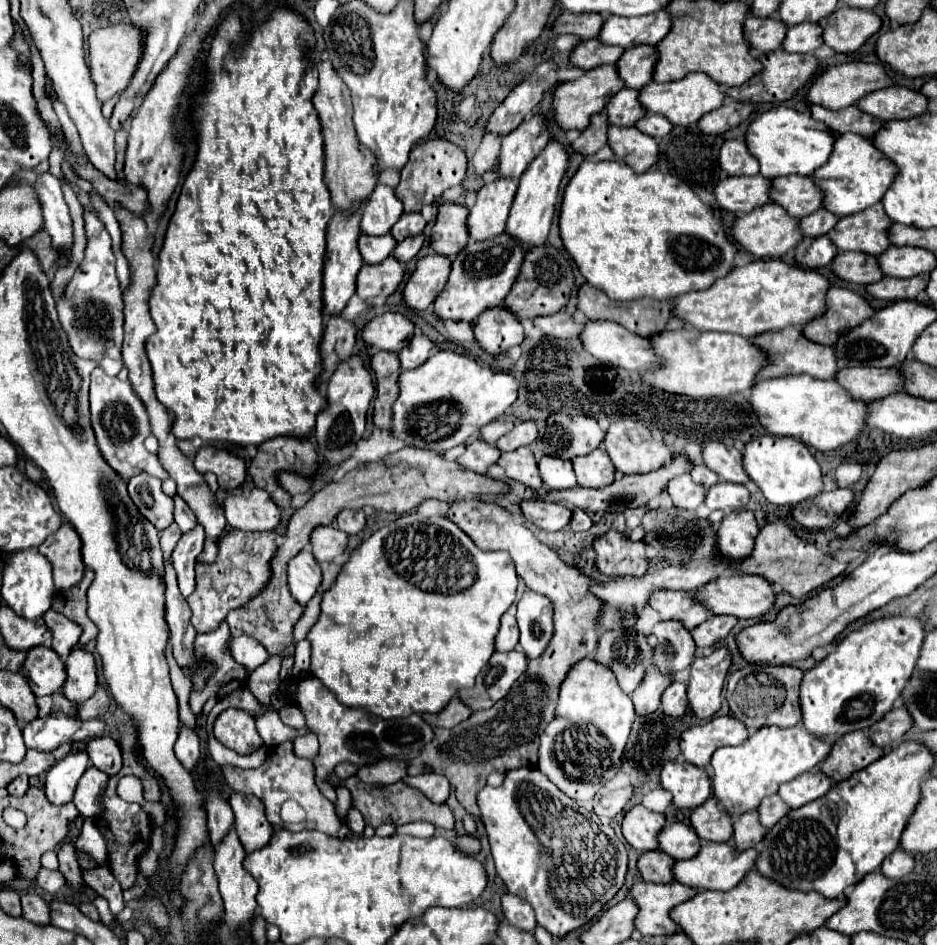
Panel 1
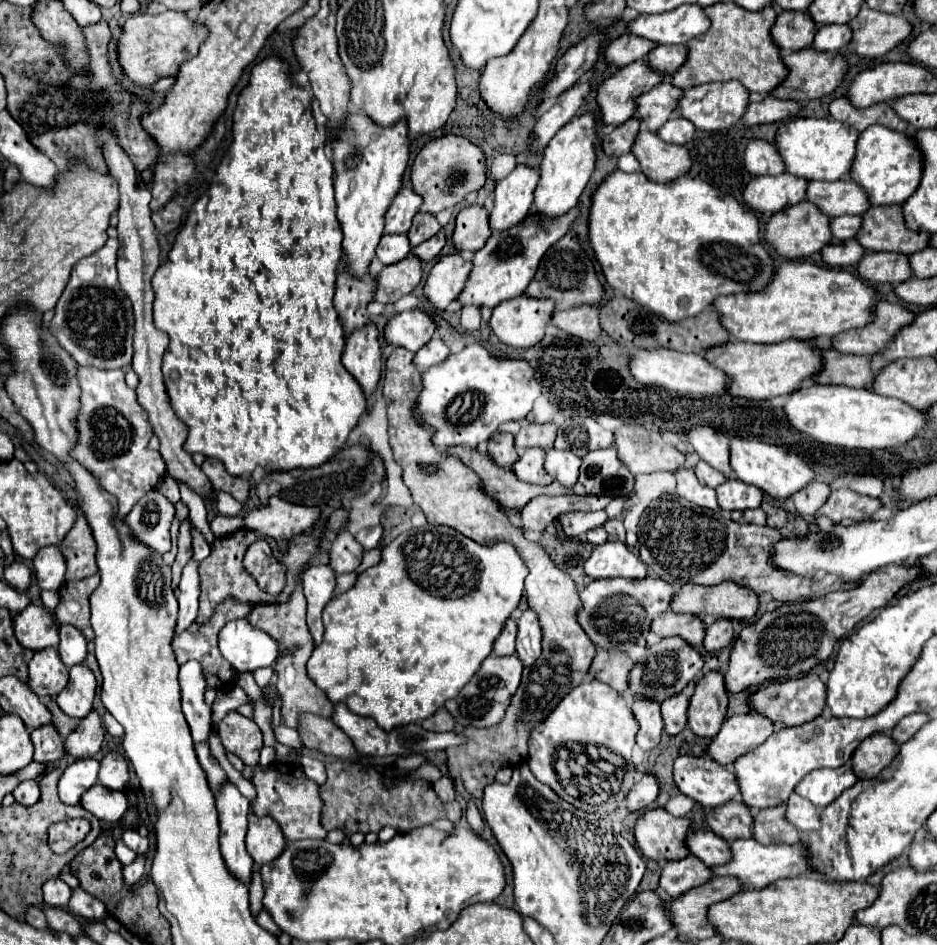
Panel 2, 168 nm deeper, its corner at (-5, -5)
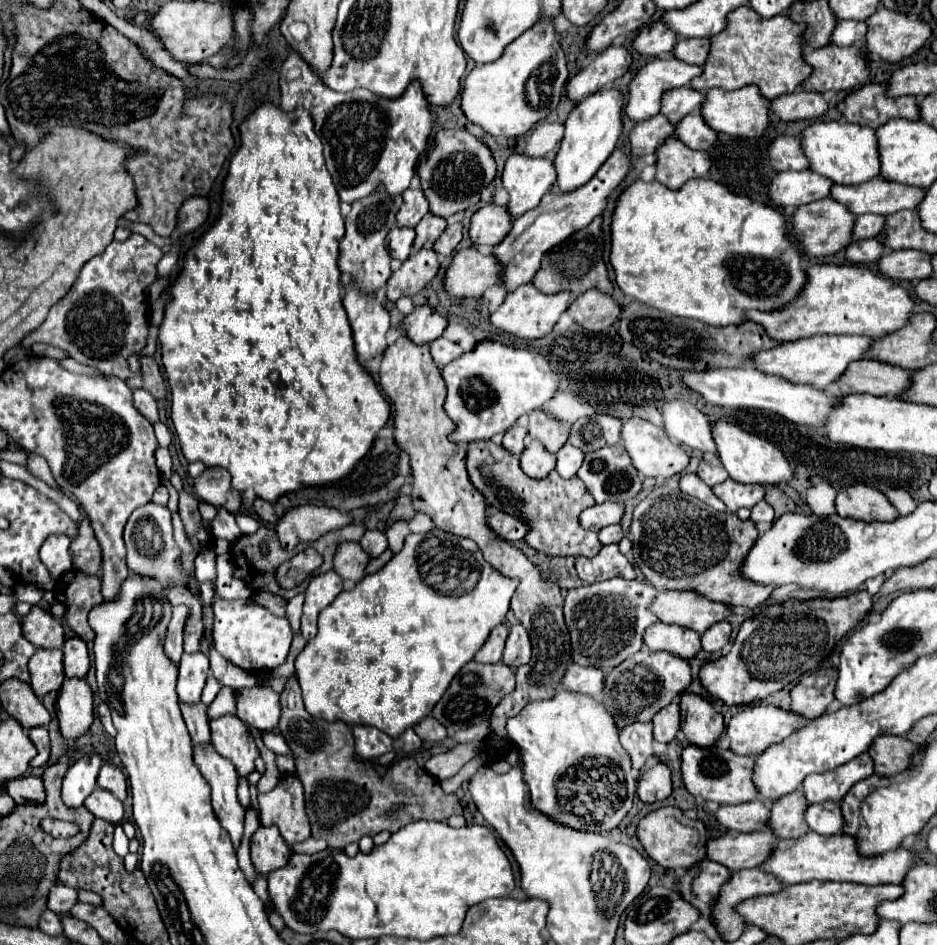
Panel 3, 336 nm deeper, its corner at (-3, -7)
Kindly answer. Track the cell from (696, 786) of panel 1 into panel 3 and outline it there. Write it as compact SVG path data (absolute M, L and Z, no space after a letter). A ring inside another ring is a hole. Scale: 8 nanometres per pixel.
M687 745L681 755L681 773L685 789L693 797L701 797L705 801L713 801L719 805L735 805L753 801L757 797L757 791L753 789L751 781L751 769L753 769L753 757L737 757L729 753L729 749L723 747L693 747Z

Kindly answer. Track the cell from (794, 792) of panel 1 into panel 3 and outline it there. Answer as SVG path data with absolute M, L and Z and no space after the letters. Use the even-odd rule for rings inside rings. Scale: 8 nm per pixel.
M861 753L853 761L841 765L841 769L825 773L813 773L803 781L803 793L809 803L833 801L839 803L845 793L861 779L873 775L873 761L869 753Z

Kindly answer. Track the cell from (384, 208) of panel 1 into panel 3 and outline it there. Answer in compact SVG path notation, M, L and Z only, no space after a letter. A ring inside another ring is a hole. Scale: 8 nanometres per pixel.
M407 189L403 193L403 203L395 215L395 221L397 221L397 227L415 227L423 215L429 213L429 205L427 205L427 199L423 195L421 189Z

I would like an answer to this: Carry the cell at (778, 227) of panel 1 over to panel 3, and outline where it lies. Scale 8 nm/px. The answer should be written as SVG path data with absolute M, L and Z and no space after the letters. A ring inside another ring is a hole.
M825 197L821 201L797 207L793 213L791 225L793 225L793 237L799 241L801 249L809 257L825 257L825 255L833 255L849 245L853 221L855 221L853 213L849 213L841 203L833 201L831 197Z

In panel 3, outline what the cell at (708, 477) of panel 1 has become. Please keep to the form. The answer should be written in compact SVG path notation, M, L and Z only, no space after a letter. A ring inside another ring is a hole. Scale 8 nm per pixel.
M705 453L705 455L703 455L703 459L701 459L701 463L699 463L697 475L699 475L709 487L715 487L717 483L721 483L721 481L725 481L725 479L729 477L727 471L725 471L725 467L721 465L719 457L713 455L713 453Z

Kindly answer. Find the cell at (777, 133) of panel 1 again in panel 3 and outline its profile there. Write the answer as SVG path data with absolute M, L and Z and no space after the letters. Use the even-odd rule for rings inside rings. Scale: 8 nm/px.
M817 121L801 133L801 151L807 157L811 171L821 173L833 183L857 185L877 177L879 157L875 141L875 131L869 127L841 121Z

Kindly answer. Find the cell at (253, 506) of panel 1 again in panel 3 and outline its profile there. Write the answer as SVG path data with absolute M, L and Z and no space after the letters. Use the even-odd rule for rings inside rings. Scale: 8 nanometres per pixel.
M301 505L283 513L277 521L275 531L281 543L281 549L291 551L297 543L315 541L327 531L339 529L351 523L353 517L347 513L339 513L337 509L329 507L315 507L315 505Z

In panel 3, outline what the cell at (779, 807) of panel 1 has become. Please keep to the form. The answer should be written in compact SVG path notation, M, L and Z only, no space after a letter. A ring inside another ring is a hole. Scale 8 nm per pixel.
M825 801L819 805L809 805L805 809L805 823L811 831L819 835L837 835L843 827L843 815L837 803Z

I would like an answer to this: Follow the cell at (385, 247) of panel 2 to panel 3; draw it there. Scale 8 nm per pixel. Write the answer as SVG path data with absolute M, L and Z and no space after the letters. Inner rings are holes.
M391 229L389 235L385 237L385 243L387 243L387 249L389 249L389 255L391 259L399 259L399 261L405 261L411 253L411 245L413 245L413 237L415 237L415 231L413 229Z

